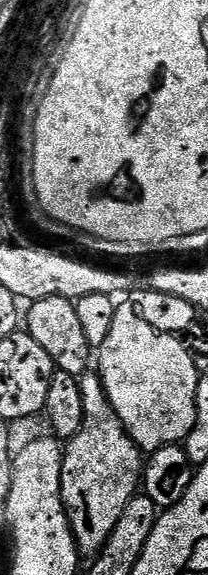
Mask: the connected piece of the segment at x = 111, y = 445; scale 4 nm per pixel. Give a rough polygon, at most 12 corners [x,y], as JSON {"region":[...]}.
{"region":[[97,373],[78,379],[80,433],[62,504],[83,556],[139,494],[144,455]]}

